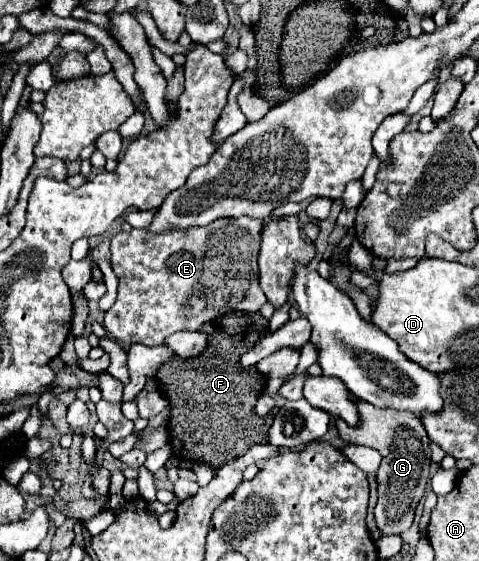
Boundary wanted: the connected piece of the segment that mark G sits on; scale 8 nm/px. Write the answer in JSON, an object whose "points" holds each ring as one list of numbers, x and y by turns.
{"points":[[356,400,356,410,360,412,360,424,356,428,344,424,344,420,334,418,334,424,342,440,350,444,362,444,378,450,382,454,382,464,378,468,378,504,374,508,376,524,382,534,402,534,410,528,414,520,414,510,424,496,430,468,430,440,418,416,412,412,400,412,394,408,376,408,364,400]]}

